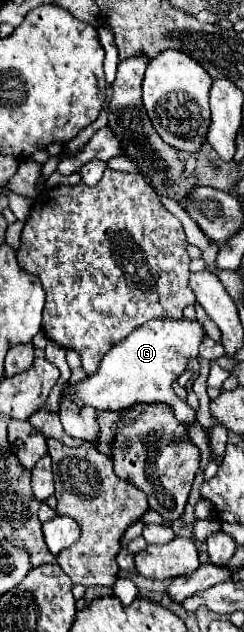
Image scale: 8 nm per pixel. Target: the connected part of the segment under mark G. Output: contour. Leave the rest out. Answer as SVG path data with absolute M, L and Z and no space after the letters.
M158 318L142 324L118 346L114 346L100 362L94 376L86 376L80 384L72 386L78 404L92 406L96 410L122 410L138 402L164 402L174 410L174 416L182 424L190 424L196 412L180 402L172 390L172 384L186 372L188 364L198 356L198 346L206 338L206 330L198 320L170 320Z

